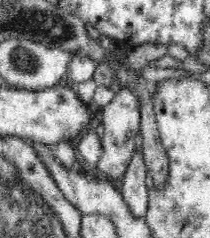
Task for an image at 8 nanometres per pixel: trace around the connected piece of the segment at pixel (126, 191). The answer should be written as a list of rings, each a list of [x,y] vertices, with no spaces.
[[[135,150],[133,158],[128,164],[126,172],[121,179],[122,187],[119,188],[125,206],[130,209],[130,213],[136,219],[145,217],[148,204],[148,186],[146,186],[146,174],[148,170],[144,162],[143,152],[139,153]]]

